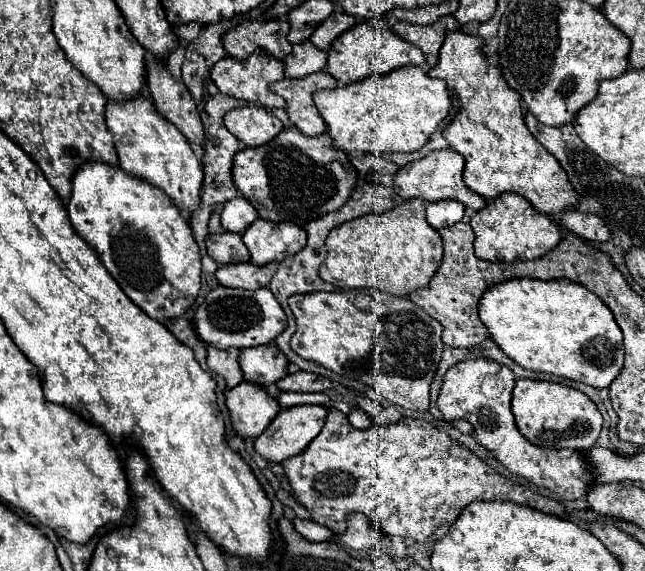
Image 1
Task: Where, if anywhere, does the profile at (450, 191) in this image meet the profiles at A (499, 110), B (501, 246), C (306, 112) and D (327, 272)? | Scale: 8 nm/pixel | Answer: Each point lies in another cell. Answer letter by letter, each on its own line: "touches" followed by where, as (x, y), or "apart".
A: touches (462, 175)
B: touches (483, 207)
C: apart
D: touches (417, 198)

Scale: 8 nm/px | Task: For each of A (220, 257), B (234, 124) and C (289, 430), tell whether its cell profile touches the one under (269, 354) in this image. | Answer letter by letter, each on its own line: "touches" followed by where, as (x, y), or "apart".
A: apart
B: apart
C: apart

